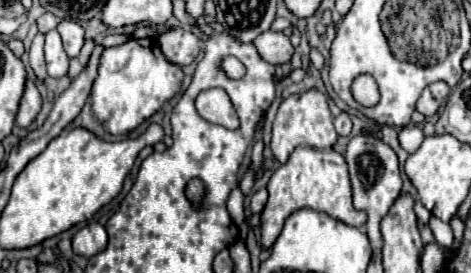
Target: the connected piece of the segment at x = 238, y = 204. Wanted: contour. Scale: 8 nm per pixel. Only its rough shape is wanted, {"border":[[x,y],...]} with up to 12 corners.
{"border":[[239,187],[226,206],[236,225],[245,221],[244,196]]}

